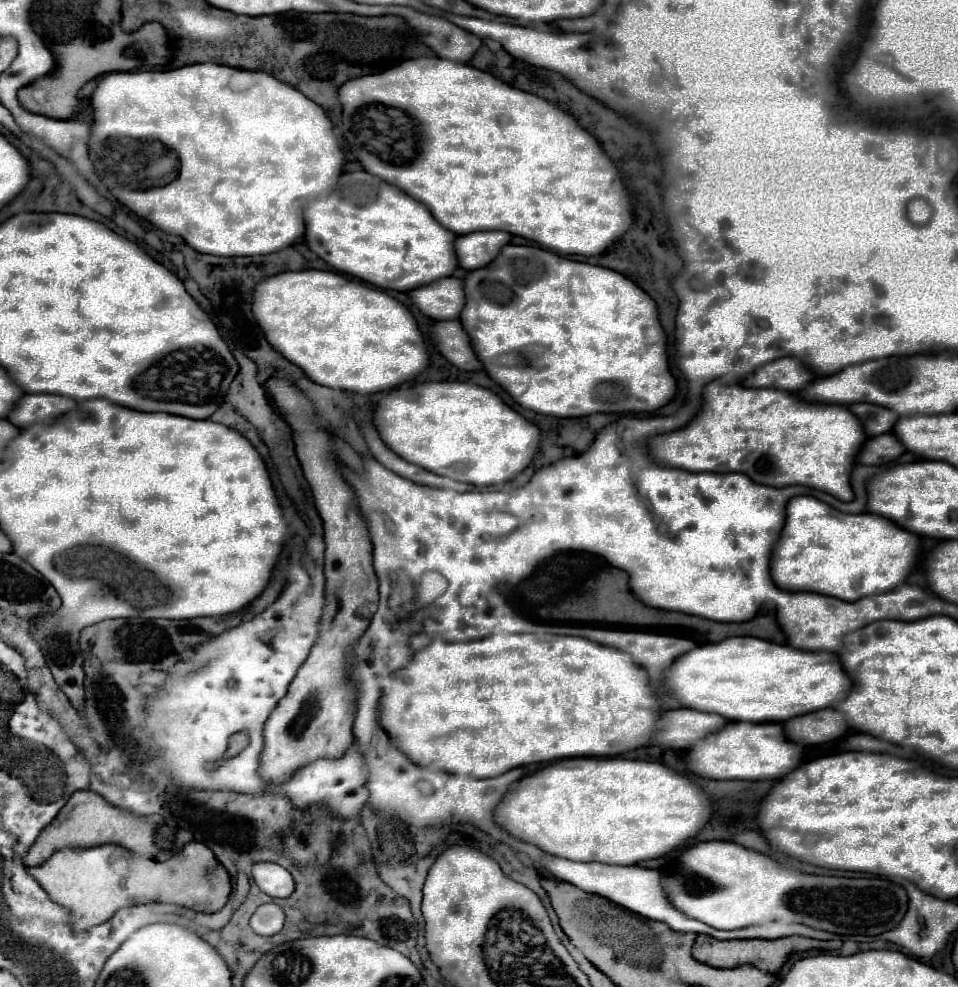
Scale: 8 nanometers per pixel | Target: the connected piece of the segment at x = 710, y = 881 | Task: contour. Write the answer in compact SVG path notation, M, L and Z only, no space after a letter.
M724 840L698 842L686 848L680 854L676 876L664 874L662 884L666 886L666 898L676 910L718 930L786 920L840 936L876 936L896 928L908 910L904 888L886 878L808 876L780 866L760 852Z

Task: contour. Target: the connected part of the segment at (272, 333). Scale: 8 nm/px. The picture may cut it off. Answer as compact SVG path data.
M300 270L264 278L254 288L254 320L286 360L300 366L312 382L328 388L374 394L412 380L428 366L428 350L412 312L386 292L338 272Z

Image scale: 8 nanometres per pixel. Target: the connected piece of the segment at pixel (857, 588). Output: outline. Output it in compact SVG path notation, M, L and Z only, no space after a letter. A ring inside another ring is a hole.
M796 496L786 504L782 534L770 556L770 576L788 592L816 592L846 602L894 590L918 558L918 538L874 514L842 514L812 498Z

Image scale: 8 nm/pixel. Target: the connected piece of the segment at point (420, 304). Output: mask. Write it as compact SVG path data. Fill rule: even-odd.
M452 276L418 286L406 294L410 302L432 320L456 320L464 306L462 280Z

